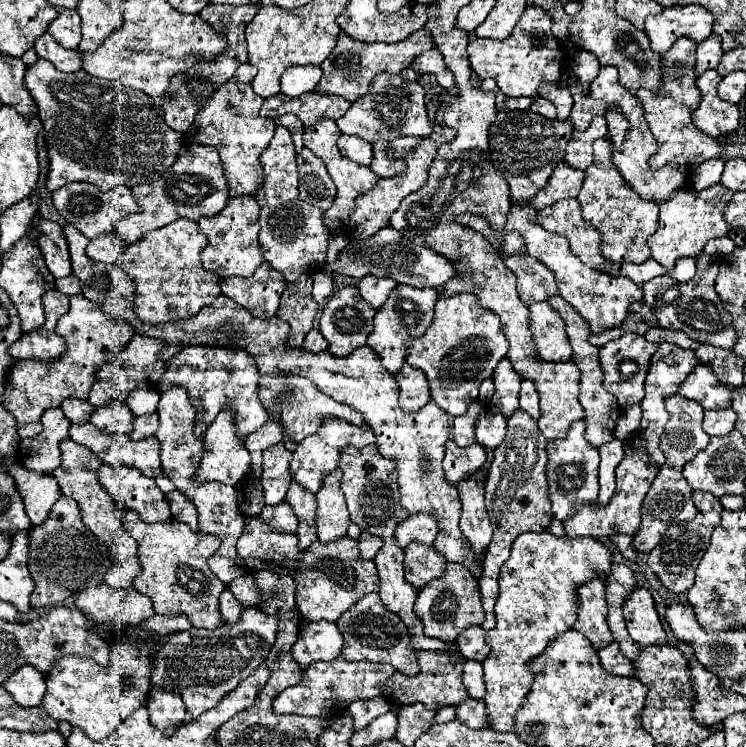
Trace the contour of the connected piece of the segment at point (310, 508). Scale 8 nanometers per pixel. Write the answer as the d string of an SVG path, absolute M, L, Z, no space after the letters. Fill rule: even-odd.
M291 481L291 487L287 491L287 503L293 507L297 519L299 519L299 529L297 529L297 537L299 537L299 549L307 551L315 541L315 495L305 491L303 487L299 487L295 481Z

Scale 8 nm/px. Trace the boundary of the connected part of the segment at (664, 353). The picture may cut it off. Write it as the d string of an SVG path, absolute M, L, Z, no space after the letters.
M670 343L660 344L657 353L653 355L653 359L649 363L649 371L647 371L647 379L645 379L645 399L641 401L643 419L641 419L641 425L637 429L637 435L645 441L645 447L647 447L647 453L649 453L649 463L655 463L657 467L663 465L663 451L659 449L659 435L663 433L663 427L669 419L669 415L665 411L665 399L667 399L667 395L677 393L679 385L695 369L697 363L699 363L699 359L695 357L693 351L681 349L681 347Z

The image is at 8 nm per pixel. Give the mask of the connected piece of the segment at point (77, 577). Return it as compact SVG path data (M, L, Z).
M61 495L61 499L51 507L49 517L31 529L29 571L35 579L31 607L55 605L57 601L63 601L77 591L103 583L111 563L113 559L109 549L103 547L103 543L99 543L97 537L83 525L75 499Z

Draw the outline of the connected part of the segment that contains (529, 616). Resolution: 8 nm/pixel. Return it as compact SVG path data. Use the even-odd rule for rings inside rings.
M543 531L521 533L513 541L511 557L501 565L499 573L499 597L495 603L497 625L485 637L491 645L489 657L483 661L487 685L485 705L493 723L491 729L515 729L515 711L519 711L531 689L531 661L545 651L551 639L573 627L579 609L579 585L593 579L593 575L607 577L611 565L611 549L591 537L567 539Z

